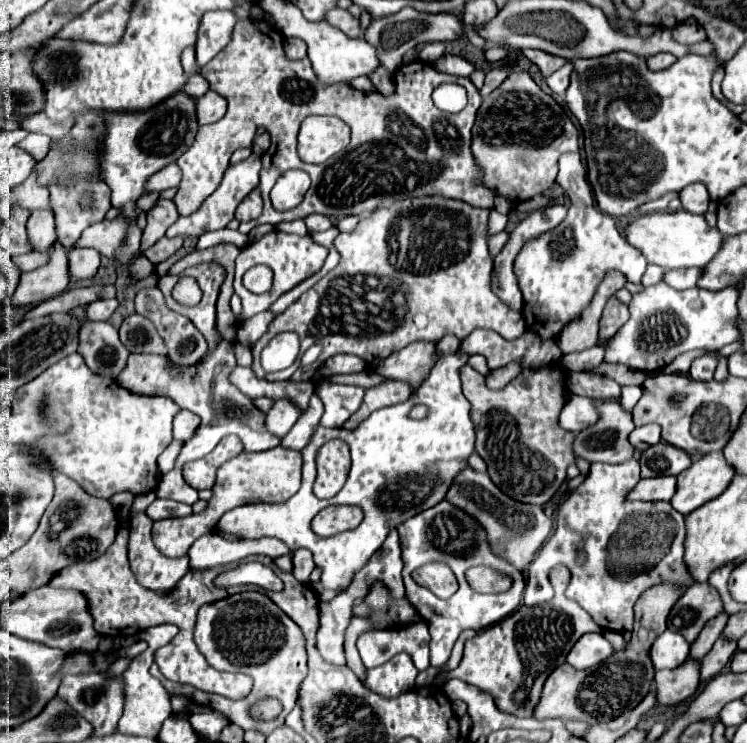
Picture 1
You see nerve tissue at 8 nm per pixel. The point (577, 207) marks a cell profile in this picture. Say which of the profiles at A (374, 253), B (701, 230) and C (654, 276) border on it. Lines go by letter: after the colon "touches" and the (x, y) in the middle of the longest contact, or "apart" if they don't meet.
A: touches (524, 319)
B: touches (636, 248)
C: touches (643, 274)

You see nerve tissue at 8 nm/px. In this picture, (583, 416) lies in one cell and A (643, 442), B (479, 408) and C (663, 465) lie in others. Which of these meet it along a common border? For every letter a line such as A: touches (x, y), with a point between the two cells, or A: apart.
A: apart
B: touches (559, 416)
C: apart

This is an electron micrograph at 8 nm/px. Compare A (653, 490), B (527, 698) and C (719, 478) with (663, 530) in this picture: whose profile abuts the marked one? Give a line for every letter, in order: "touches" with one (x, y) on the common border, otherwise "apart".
A: touches (644, 500)
B: touches (585, 611)
C: touches (676, 509)

